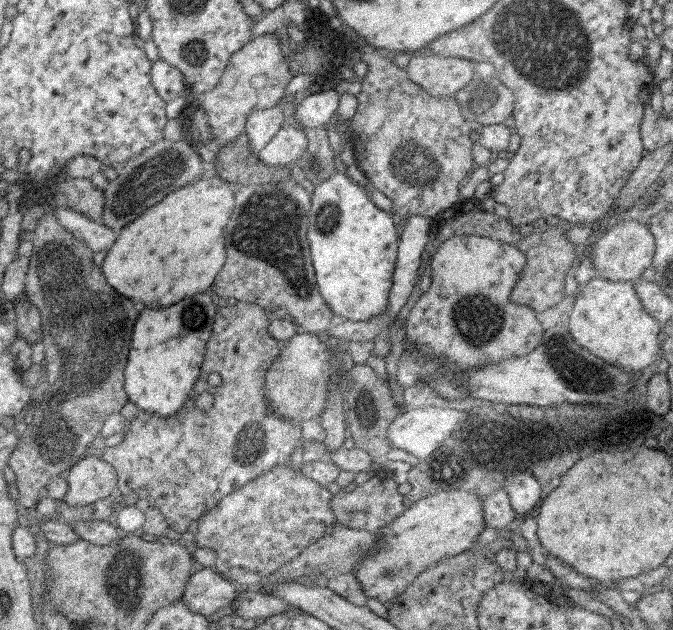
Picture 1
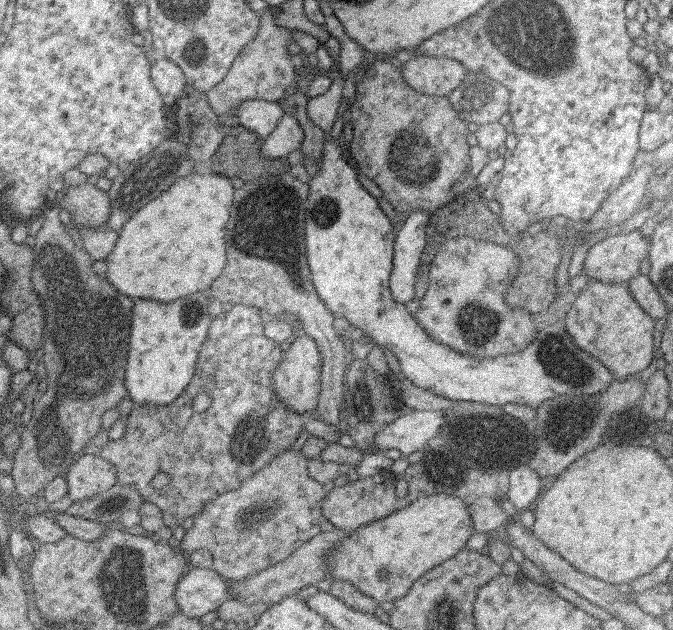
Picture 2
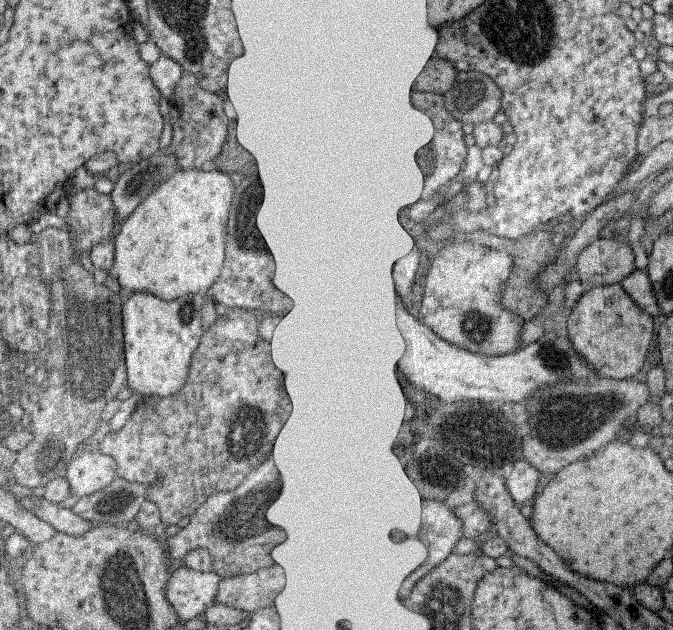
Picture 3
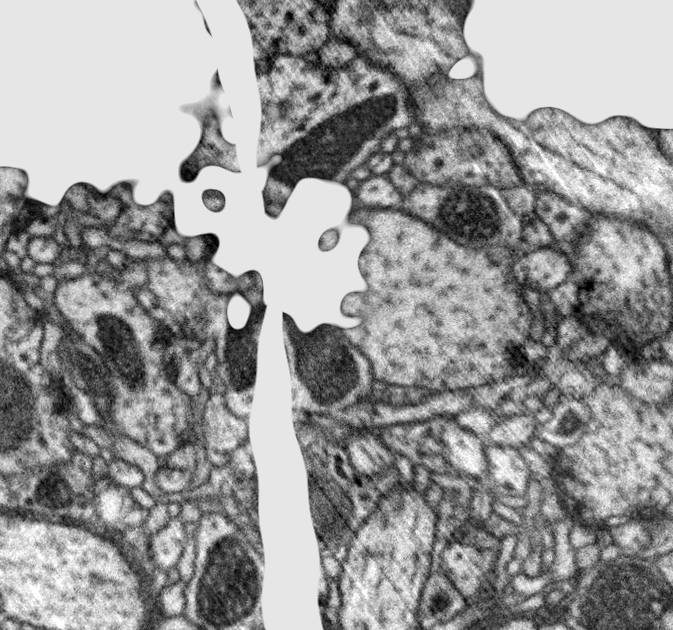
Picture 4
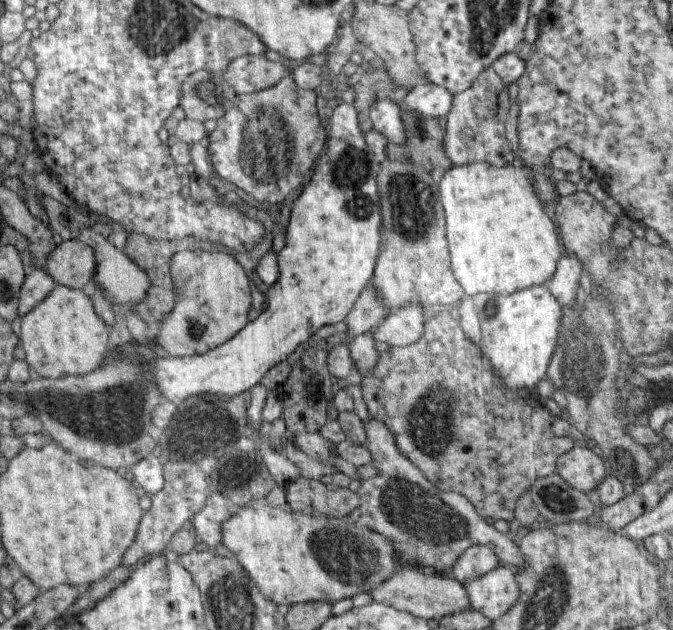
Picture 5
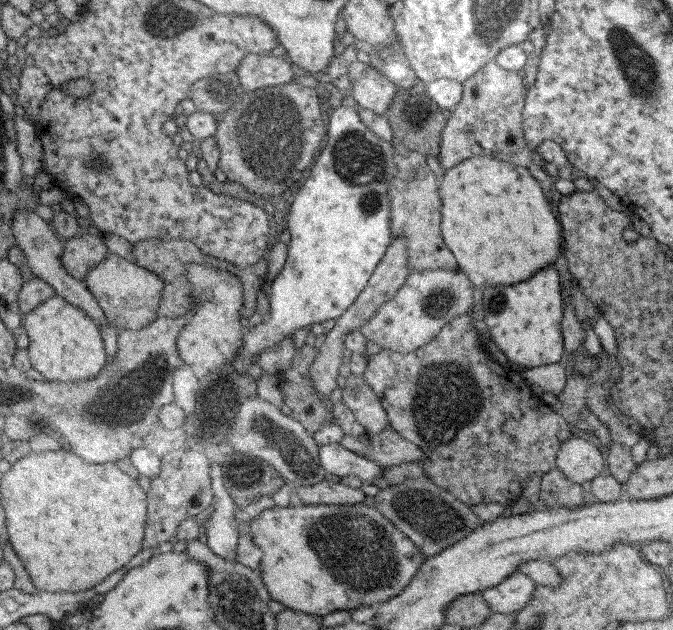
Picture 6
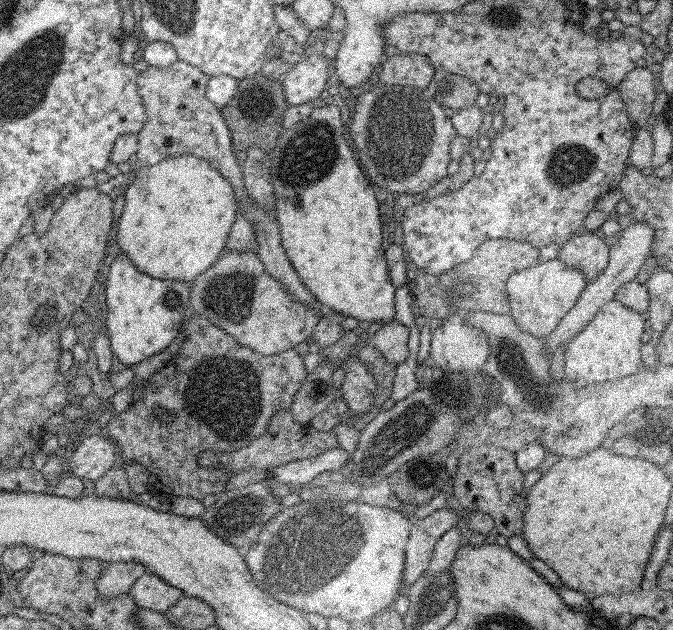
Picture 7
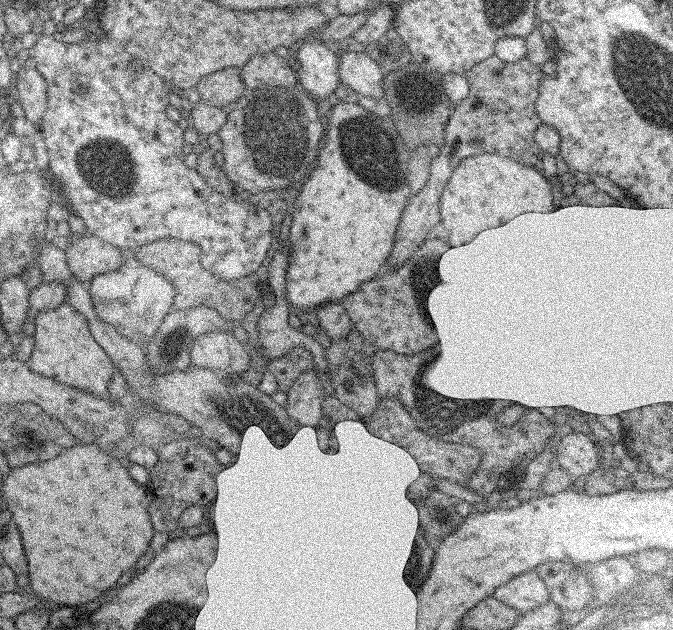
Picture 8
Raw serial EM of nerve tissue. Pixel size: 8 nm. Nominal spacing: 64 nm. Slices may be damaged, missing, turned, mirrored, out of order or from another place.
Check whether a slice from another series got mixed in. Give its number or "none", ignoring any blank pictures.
4

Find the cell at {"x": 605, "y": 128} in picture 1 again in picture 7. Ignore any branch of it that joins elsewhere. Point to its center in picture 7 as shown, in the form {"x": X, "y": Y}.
{"x": 523, "y": 40}

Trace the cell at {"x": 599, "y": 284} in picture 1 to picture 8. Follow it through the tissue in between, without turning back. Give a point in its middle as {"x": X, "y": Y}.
{"x": 63, "y": 350}

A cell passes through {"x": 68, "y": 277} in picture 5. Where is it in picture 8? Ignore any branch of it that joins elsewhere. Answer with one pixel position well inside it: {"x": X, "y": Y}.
{"x": 89, "y": 256}

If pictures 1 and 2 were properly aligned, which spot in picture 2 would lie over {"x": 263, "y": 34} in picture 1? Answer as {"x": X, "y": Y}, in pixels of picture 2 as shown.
{"x": 263, "y": 34}

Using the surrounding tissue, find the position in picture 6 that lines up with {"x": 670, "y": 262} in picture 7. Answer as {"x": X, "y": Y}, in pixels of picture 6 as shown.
{"x": 2, "y": 262}

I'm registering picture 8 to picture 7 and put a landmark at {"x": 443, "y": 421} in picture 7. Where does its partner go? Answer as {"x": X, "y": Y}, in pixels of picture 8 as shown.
{"x": 229, "y": 421}

